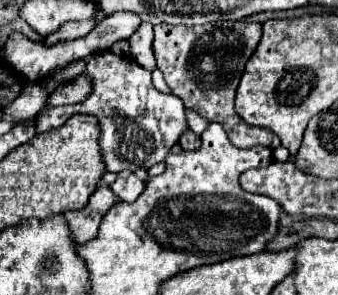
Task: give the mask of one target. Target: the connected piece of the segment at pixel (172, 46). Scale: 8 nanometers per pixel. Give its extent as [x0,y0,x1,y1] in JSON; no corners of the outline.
[154,22,280,148]

